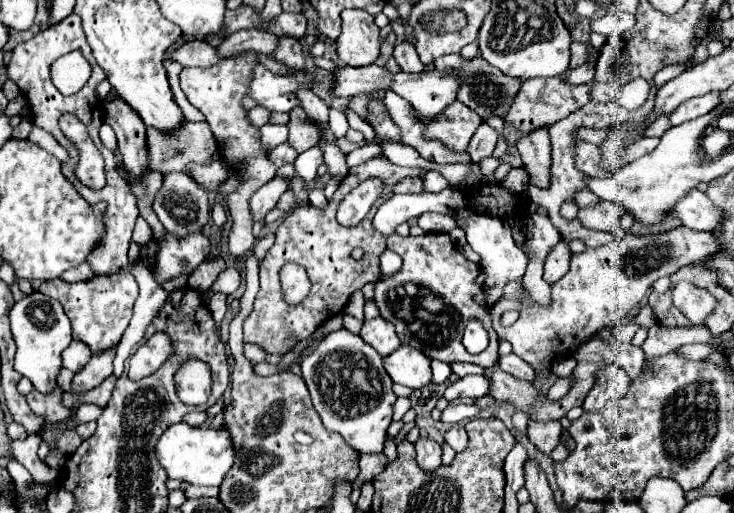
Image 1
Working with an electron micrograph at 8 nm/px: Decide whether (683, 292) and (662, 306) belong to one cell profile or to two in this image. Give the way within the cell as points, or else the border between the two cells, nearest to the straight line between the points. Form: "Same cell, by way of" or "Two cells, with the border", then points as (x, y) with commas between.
Two cells, with the border (671, 288), (673, 304), (693, 324)

